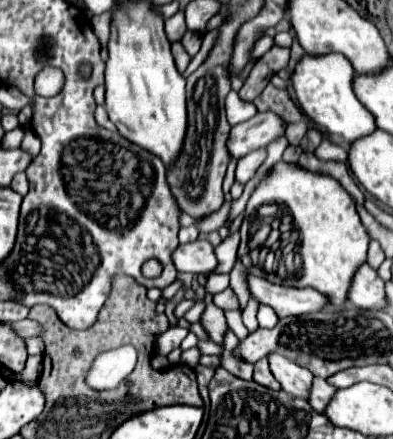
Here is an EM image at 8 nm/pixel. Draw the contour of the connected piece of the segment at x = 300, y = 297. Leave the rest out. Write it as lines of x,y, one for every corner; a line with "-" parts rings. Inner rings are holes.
250,275
250,291
260,303
270,305
278,313
278,317
314,313
330,305
330,299
312,287
310,289
284,287
284,285
274,285
266,279
252,277
252,275

